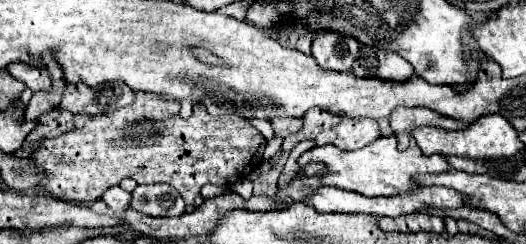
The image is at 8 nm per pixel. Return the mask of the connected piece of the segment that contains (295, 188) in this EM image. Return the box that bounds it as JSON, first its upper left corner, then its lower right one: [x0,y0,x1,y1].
[277,136,449,202]

